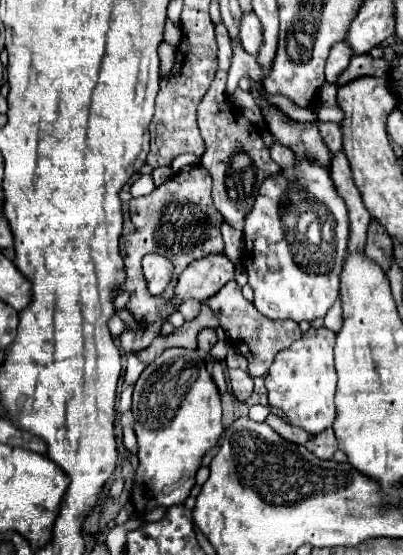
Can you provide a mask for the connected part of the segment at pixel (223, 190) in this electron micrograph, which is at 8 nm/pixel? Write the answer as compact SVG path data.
M216 26L216 40L218 40L218 72L208 88L208 92L202 96L198 104L198 126L200 134L206 142L206 170L210 172L214 186L212 186L212 200L214 206L220 210L224 220L234 226L242 228L242 222L246 220L246 214L250 212L250 206L254 204L258 186L280 172L280 166L270 158L270 150L260 146L254 146L256 142L262 142L262 136L258 128L246 120L228 100L226 96L226 76L232 64L232 44L228 38L226 26Z

